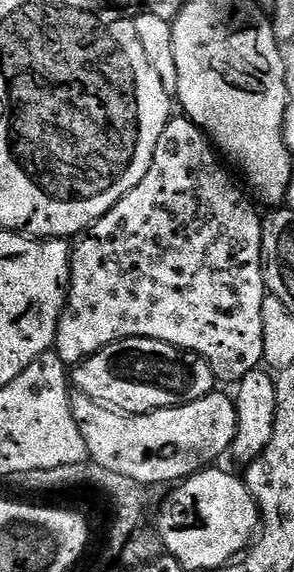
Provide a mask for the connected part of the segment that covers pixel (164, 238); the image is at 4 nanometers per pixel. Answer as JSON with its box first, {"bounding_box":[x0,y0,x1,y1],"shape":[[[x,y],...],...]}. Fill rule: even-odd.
{"bounding_box":[56,116,267,384],"shape":[[[184,116],[170,117],[163,136],[159,136],[159,144],[155,144],[155,156],[151,168],[147,168],[147,176],[143,176],[143,180],[139,180],[139,184],[135,184],[131,192],[124,194],[98,222],[89,227],[78,246],[72,247],[69,259],[69,293],[65,295],[65,307],[57,329],[56,353],[61,353],[65,358],[73,358],[72,360],[84,360],[107,348],[107,344],[115,344],[124,338],[150,338],[178,346],[181,350],[190,350],[200,358],[205,358],[213,369],[214,379],[218,383],[230,384],[240,382],[243,376],[247,376],[247,372],[262,365],[263,300],[267,297],[265,271],[261,261],[263,218],[260,213],[257,215],[256,208],[249,203],[250,195],[233,183],[232,176],[221,167],[220,161],[222,162],[222,159],[218,151],[201,127]]]}

